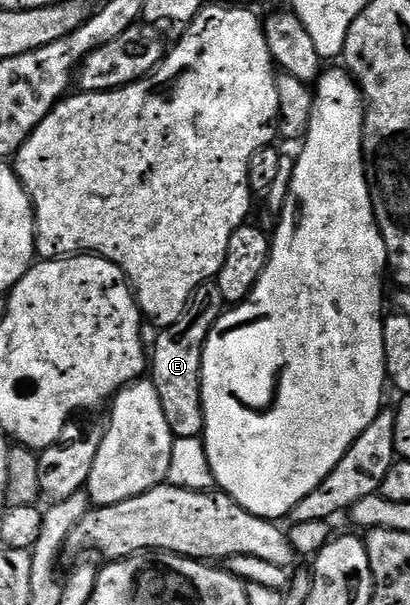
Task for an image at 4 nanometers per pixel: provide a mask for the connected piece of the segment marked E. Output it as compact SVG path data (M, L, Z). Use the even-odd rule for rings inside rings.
M217 280L206 281L200 287L196 287L196 291L190 296L190 302L188 303L188 307L184 311L184 315L180 315L180 319L176 319L176 323L172 323L171 325L169 325L169 327L167 327L167 329L161 330L161 332L157 334L159 337L155 339L154 345L152 341L152 348L149 350L149 353L148 353L148 377L149 377L149 380L154 382L154 386L156 387L156 395L160 395L160 407L164 407L164 419L168 419L168 427L172 431L172 435L175 438L192 439L193 437L201 438L203 436L203 433L206 427L206 424L204 423L204 407L202 406L202 360L204 359L204 347L208 343L208 335L212 331L212 327L214 326L214 324L216 324L217 321L221 319L223 312L224 312L224 302L222 300L222 296L220 295L220 287L218 286Z

